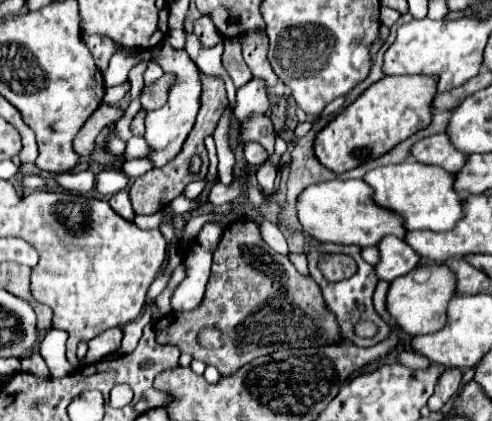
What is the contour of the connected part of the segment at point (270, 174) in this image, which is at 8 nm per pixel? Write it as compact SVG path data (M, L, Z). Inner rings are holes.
M269 161L269 163L263 163L259 167L259 185L261 185L261 191L269 197L273 193L273 181L275 181L275 175L277 175L277 169L275 165Z

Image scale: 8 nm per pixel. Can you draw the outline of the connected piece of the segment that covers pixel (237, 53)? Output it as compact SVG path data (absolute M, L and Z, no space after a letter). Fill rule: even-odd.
M223 38L222 41L225 43L223 65L225 65L227 73L231 75L231 79L233 79L235 87L239 89L239 87L247 85L247 83L253 79L253 75L251 75L251 71L249 71L247 63L245 63L245 61L243 61L243 57L241 57L241 43L239 43L239 39Z

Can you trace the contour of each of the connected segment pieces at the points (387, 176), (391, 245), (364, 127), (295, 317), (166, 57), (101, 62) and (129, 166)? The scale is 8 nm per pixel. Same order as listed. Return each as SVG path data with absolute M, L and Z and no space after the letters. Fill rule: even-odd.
M405 161L399 165L377 167L363 177L375 193L373 199L377 205L393 209L405 219L407 231L415 229L431 229L431 231L447 231L459 219L463 219L463 197L455 191L455 173L447 173L441 167L425 165L419 161Z
M393 235L385 237L379 243L379 251L381 251L381 261L375 267L375 275L389 283L401 275L407 275L421 263L421 257L405 243L405 239Z
M405 75L383 77L363 91L355 103L341 111L315 139L315 155L331 171L345 173L353 167L383 157L395 145L427 127L433 117L433 97L437 93L435 77Z
M239 219L225 227L221 243L213 253L213 269L211 279L207 283L207 293L203 303L193 311L171 311L163 315L155 325L155 335L159 345L177 345L183 353L193 355L195 359L205 361L207 365L215 365L221 375L233 375L239 367L251 363L253 359L273 353L279 349L303 349L303 347L321 347L331 345L341 339L335 317L325 309L319 285L307 277L297 273L291 261L285 255L269 249L259 233L259 227L251 219ZM203 327L217 327L221 331L223 347L221 349L203 349L197 341L197 335Z
M167 41L153 47L153 61L159 61L165 73L171 73L175 79L169 87L169 97L167 103L161 109L149 111L145 115L145 125L147 125L147 133L145 139L147 143L155 149L151 159L155 163L155 167L163 167L167 165L171 159L175 159L187 139L187 135L191 133L193 125L195 125L195 117L199 113L201 107L201 77L199 77L199 69L197 65L191 61L191 57L185 51L175 51Z
M85 35L83 41L89 45L97 67L99 67L101 71L105 71L107 65L109 65L111 55L115 53L115 43L113 43L111 39L103 37L103 35Z
M149 159L129 161L129 163L125 163L125 165L123 165L123 173L125 173L125 175L129 175L129 177L133 179L133 177L139 177L139 175L147 173L151 167L153 167L153 163L151 163Z

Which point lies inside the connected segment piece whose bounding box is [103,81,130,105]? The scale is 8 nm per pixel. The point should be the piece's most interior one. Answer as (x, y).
(113, 94)

